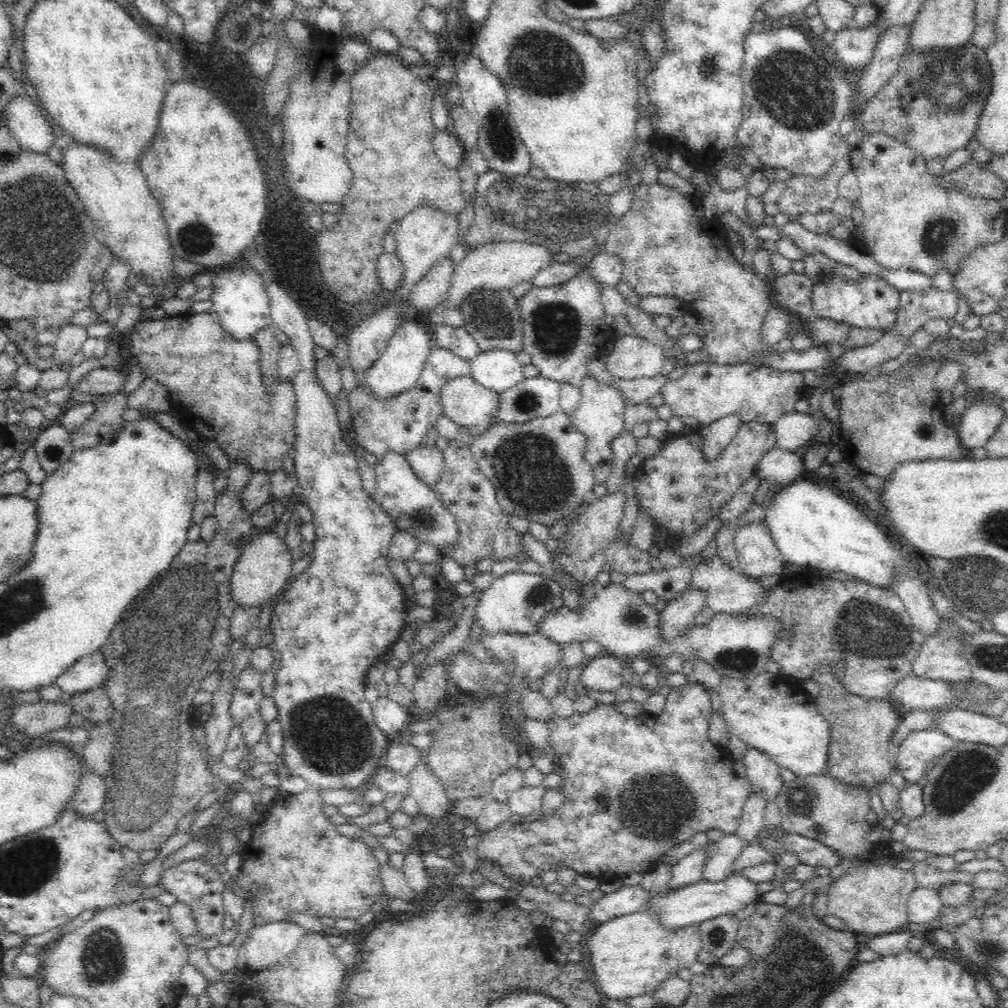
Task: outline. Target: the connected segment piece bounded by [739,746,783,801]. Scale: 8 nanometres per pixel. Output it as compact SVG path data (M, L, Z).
M747 746L739 757L746 767L746 778L752 786L751 791L760 791L764 793L766 801L775 801L783 786L779 767L765 753L752 746Z

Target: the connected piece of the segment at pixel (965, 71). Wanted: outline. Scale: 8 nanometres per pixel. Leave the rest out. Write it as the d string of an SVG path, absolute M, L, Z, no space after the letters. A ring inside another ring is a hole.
M971 41L958 47L936 48L936 50L907 50L900 56L898 71L886 86L868 103L860 120L868 133L885 134L914 150L924 160L946 158L955 150L968 146L976 132L978 118L986 104L992 79L990 63L986 53Z

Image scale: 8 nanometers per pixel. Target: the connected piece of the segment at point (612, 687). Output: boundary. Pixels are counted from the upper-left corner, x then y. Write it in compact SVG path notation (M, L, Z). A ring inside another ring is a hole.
M600 654L592 660L585 660L583 674L580 681L600 692L614 693L620 686L624 686L624 660L610 654Z

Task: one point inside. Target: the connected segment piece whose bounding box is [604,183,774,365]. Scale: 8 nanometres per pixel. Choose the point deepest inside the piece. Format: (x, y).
(668, 249)

